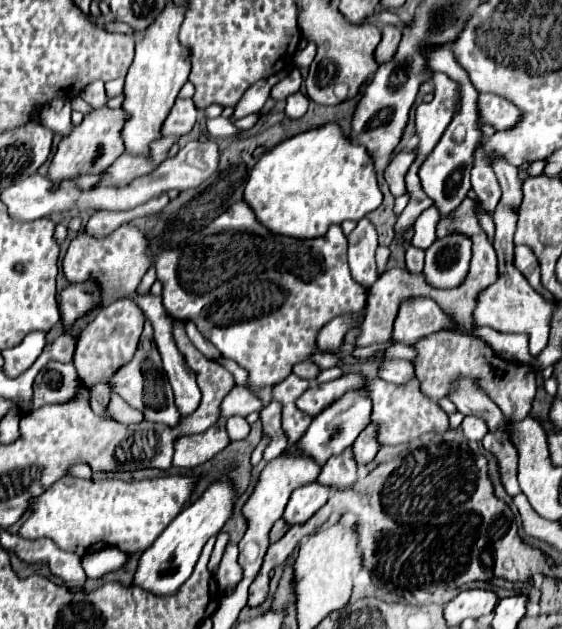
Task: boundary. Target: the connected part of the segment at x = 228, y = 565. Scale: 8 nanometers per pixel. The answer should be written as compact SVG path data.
M228 544L222 561L218 565L218 571L214 573L218 587L226 593L226 589L232 589L242 581L242 567L238 565L238 546L237 544Z

